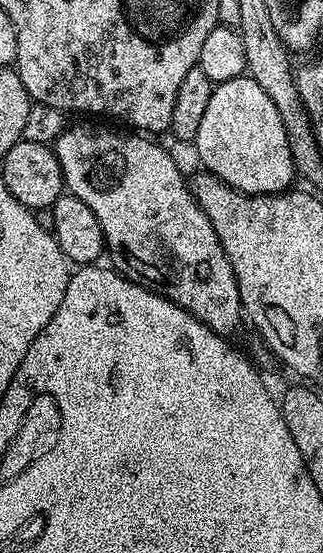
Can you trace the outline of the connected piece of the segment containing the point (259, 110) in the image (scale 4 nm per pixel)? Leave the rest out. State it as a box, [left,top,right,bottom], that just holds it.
[193,76,296,194]

